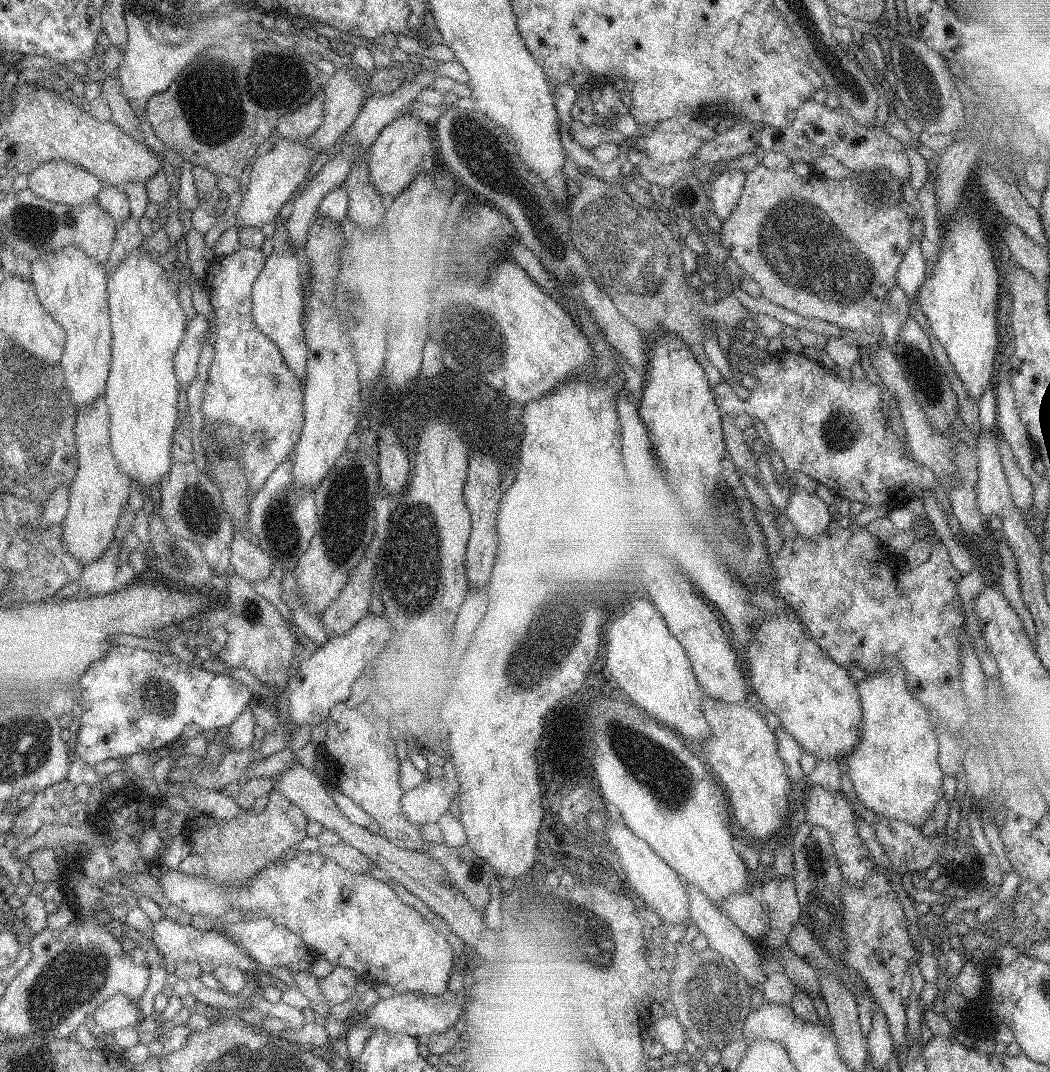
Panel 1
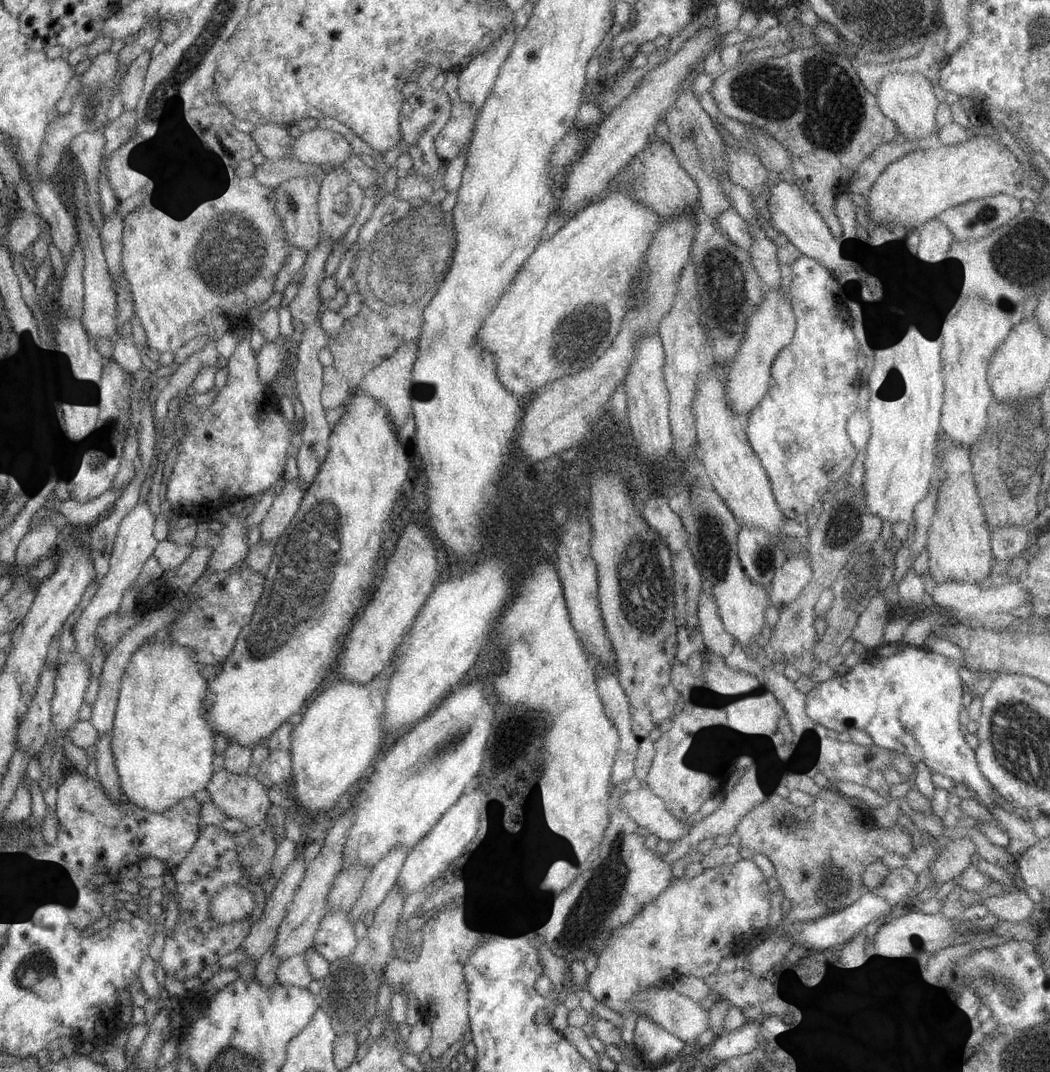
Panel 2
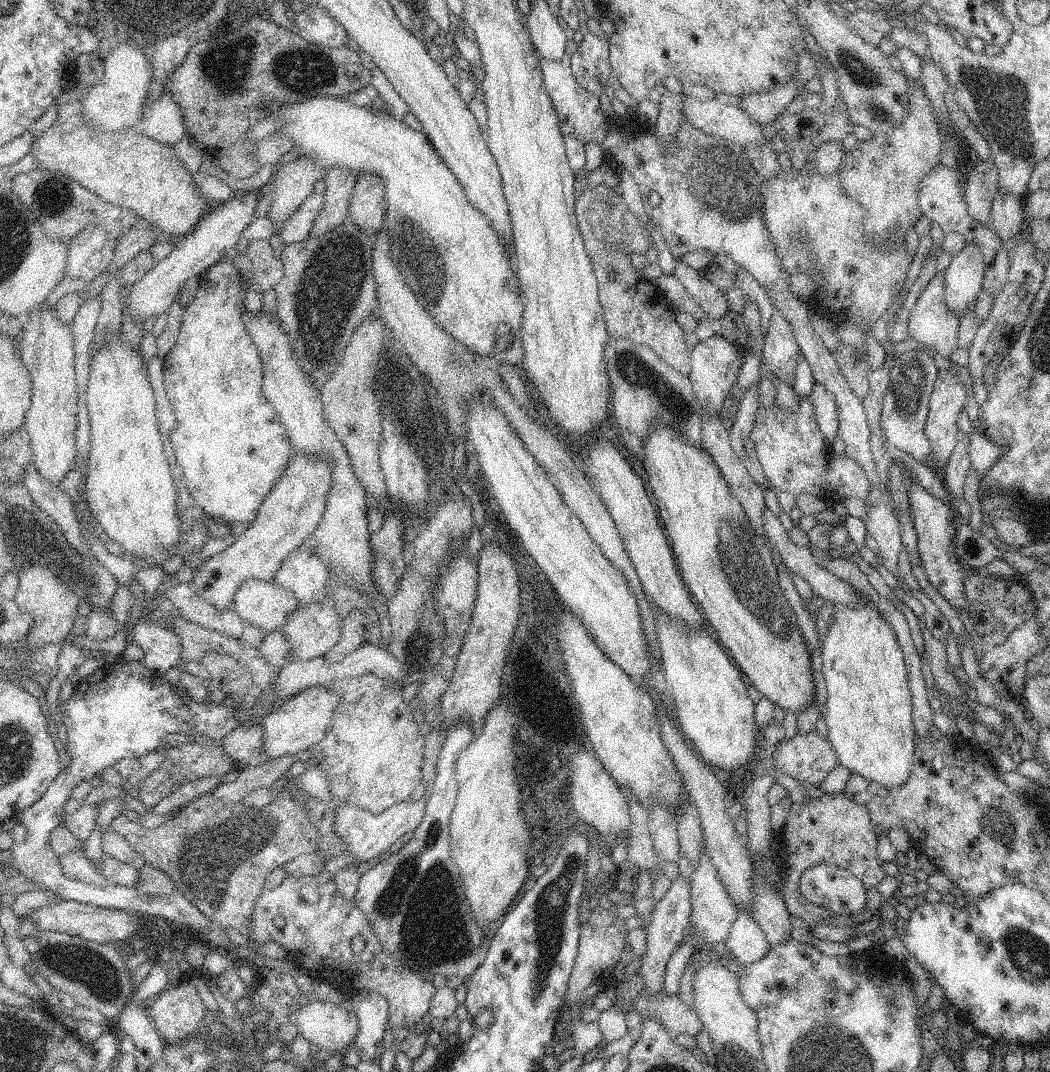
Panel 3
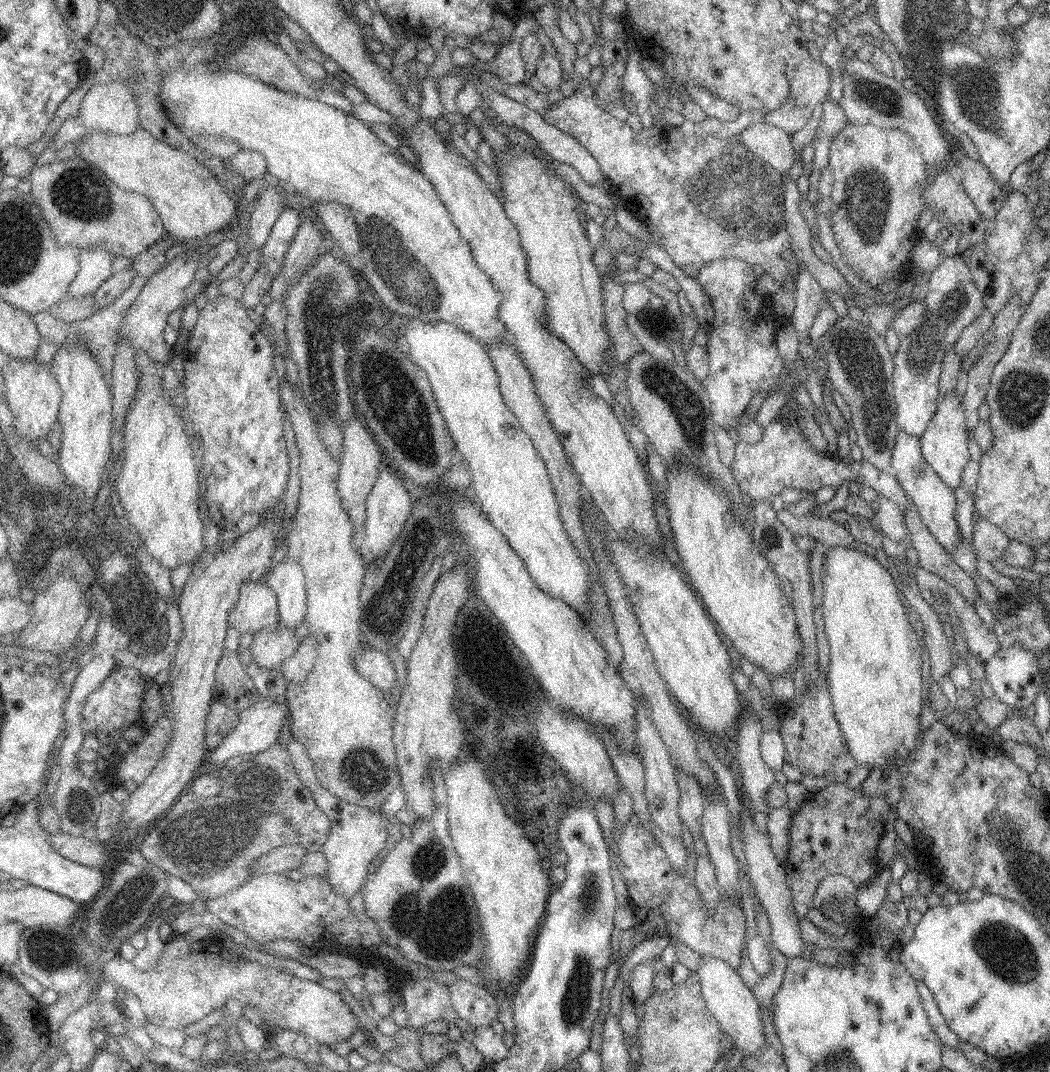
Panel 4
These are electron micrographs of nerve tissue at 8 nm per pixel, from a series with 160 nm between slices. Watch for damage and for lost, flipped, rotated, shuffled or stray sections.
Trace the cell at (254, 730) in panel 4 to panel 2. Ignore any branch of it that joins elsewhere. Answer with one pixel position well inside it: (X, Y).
(752, 710)

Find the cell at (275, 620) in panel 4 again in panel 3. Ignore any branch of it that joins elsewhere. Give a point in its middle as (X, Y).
(262, 603)

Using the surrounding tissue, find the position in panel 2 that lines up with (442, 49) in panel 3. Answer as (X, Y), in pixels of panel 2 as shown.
(621, 71)

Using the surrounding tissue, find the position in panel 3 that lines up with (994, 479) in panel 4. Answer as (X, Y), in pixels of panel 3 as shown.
(980, 482)

